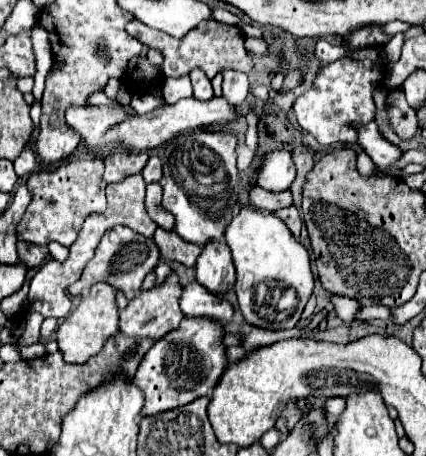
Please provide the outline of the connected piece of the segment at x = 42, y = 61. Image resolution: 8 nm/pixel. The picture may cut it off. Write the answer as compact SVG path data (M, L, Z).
M39 25L33 27L33 49L35 49L35 57L37 57L37 73L35 73L35 87L33 87L33 97L35 101L41 101L43 95L43 87L45 87L45 75L53 65L53 55L51 55L51 45L47 41L47 31Z

